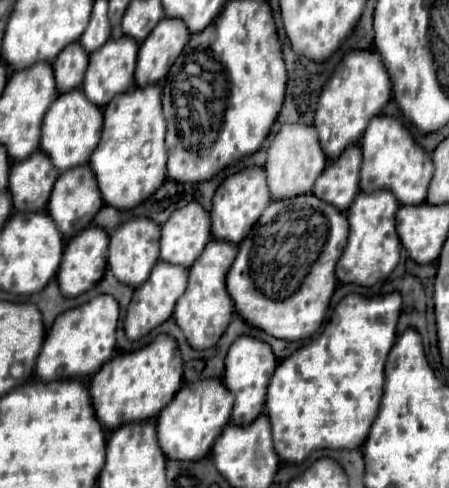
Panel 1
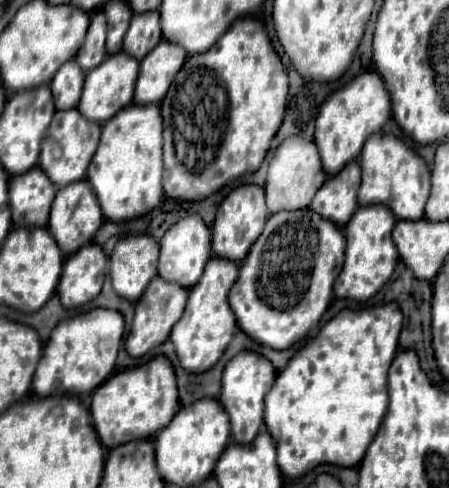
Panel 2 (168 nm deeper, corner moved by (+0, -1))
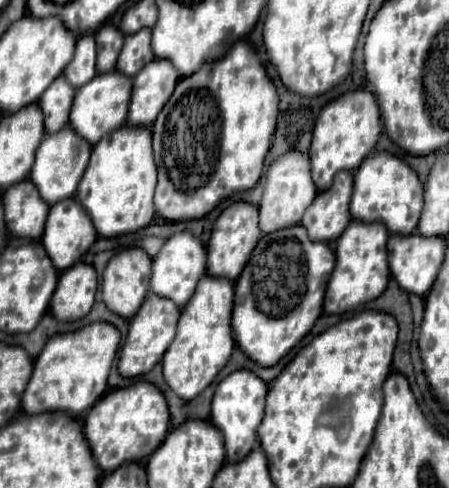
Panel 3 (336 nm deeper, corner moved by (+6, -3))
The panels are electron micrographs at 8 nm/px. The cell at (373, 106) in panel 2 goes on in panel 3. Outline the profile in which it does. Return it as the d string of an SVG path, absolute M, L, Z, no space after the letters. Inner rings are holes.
M365 89L357 91L347 91L339 99L327 103L313 129L313 141L309 147L309 157L311 157L311 169L313 169L313 181L319 191L329 189L333 177L337 171L355 171L357 165L375 149L377 139L381 135L381 113L379 105L373 93Z

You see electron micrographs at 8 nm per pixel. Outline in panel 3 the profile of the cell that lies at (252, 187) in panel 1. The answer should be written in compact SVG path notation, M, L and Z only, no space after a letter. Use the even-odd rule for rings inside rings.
M235 201L231 203L213 223L211 239L207 245L207 273L215 277L229 277L235 281L245 267L245 261L249 259L249 253L253 251L253 245L261 239L259 229L259 213L257 205L251 205L247 201Z

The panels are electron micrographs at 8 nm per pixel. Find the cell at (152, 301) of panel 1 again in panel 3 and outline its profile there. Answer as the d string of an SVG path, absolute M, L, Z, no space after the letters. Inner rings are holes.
M155 293L147 295L147 299L143 301L137 315L129 321L129 335L119 353L119 373L123 377L143 375L153 369L153 365L163 357L165 349L171 345L171 341L175 337L179 315L181 315L181 309L177 305L173 305L173 301L169 301L167 297L159 297Z

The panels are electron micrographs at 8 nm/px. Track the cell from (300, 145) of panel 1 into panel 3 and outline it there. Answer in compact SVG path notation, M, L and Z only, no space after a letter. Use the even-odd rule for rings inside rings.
M291 149L277 157L269 169L267 169L267 179L265 179L265 189L263 197L259 203L259 227L263 233L271 233L273 229L283 229L285 225L299 225L305 209L313 203L317 195L317 187L313 185L311 179L311 165L309 165L309 155L301 153L297 149Z

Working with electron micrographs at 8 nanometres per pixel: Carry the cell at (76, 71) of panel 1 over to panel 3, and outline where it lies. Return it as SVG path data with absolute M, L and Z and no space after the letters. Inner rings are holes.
M61 75L41 95L39 105L45 115L47 133L55 133L57 129L69 123L69 105L73 103L73 93L75 93L75 87L65 79L65 75Z

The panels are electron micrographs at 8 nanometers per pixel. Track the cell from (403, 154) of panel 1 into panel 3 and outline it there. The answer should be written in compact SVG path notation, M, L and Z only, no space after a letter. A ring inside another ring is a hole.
M373 151L355 171L355 187L351 197L353 219L381 221L391 233L413 233L423 207L423 185L417 173L389 151Z

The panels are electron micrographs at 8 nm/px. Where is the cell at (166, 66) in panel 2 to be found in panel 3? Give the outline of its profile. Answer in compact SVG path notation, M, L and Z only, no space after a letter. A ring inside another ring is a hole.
M169 59L149 61L149 65L145 65L145 69L141 69L141 73L137 73L137 77L133 77L133 93L131 93L127 123L151 127L153 117L157 117L157 113L163 109L165 101L169 101L169 97L173 93L173 85L177 85L177 81L179 81L179 73Z

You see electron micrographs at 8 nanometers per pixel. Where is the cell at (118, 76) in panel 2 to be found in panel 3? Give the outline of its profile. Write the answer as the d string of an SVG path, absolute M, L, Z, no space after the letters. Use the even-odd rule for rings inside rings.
M113 69L109 73L95 75L89 83L75 91L75 101L71 107L69 125L85 137L91 145L95 145L105 133L119 129L127 121L127 107L129 107L129 93L131 93L131 77L125 77L121 71Z

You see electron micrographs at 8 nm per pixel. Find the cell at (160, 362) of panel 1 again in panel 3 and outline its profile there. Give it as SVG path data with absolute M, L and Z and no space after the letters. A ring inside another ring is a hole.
M135 383L125 389L107 391L87 413L85 437L103 471L113 471L125 461L145 461L149 453L165 439L171 415L163 393L153 383Z

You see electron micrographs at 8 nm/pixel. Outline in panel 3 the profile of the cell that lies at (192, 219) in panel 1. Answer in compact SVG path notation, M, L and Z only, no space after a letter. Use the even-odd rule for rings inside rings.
M181 231L175 233L173 237L169 237L161 251L153 257L153 275L151 275L151 291L161 295L161 297L169 297L173 299L179 307L183 307L189 297L195 291L197 281L205 275L205 247L203 243L191 233L191 231Z

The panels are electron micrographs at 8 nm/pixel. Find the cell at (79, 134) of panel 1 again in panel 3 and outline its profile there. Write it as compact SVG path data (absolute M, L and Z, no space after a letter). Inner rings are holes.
M65 125L57 133L47 133L35 153L35 163L31 169L29 179L37 185L41 197L53 205L57 201L63 201L65 197L73 197L77 191L77 181L81 179L81 173L85 173L85 167L89 163L91 145L83 137L79 137L71 125Z

